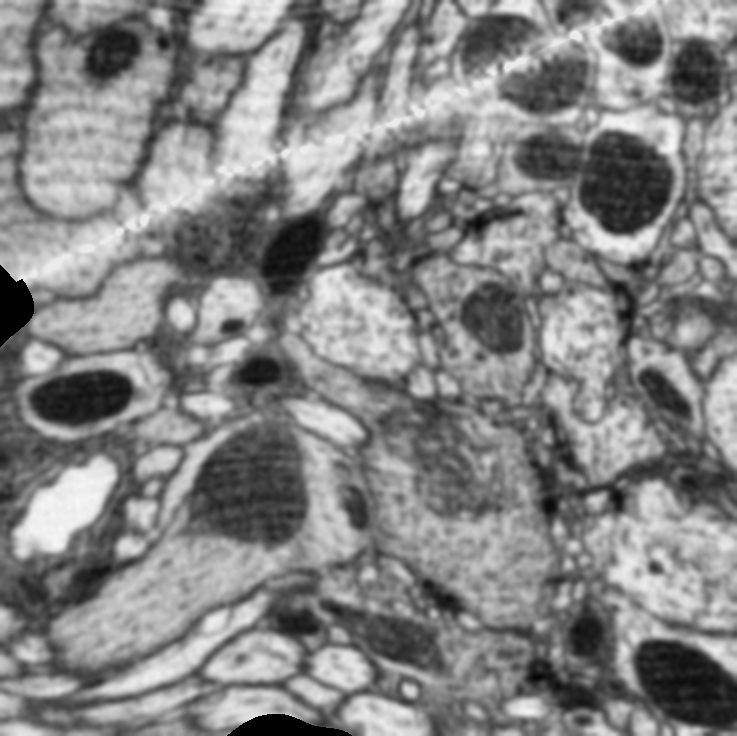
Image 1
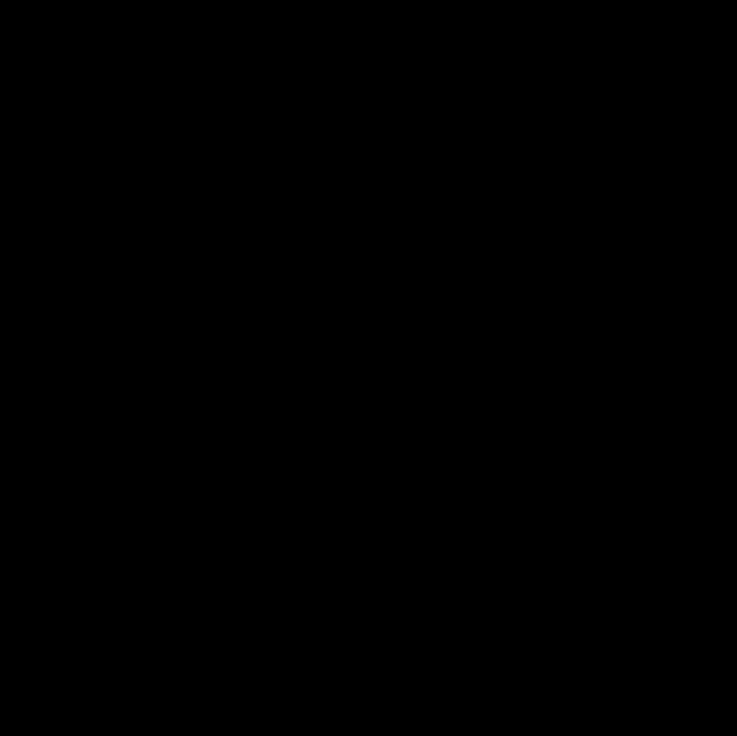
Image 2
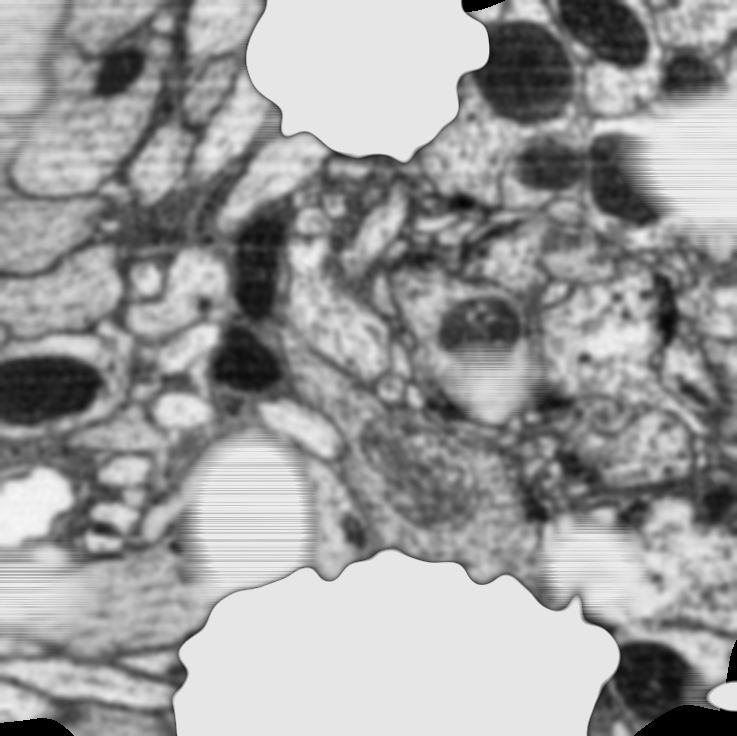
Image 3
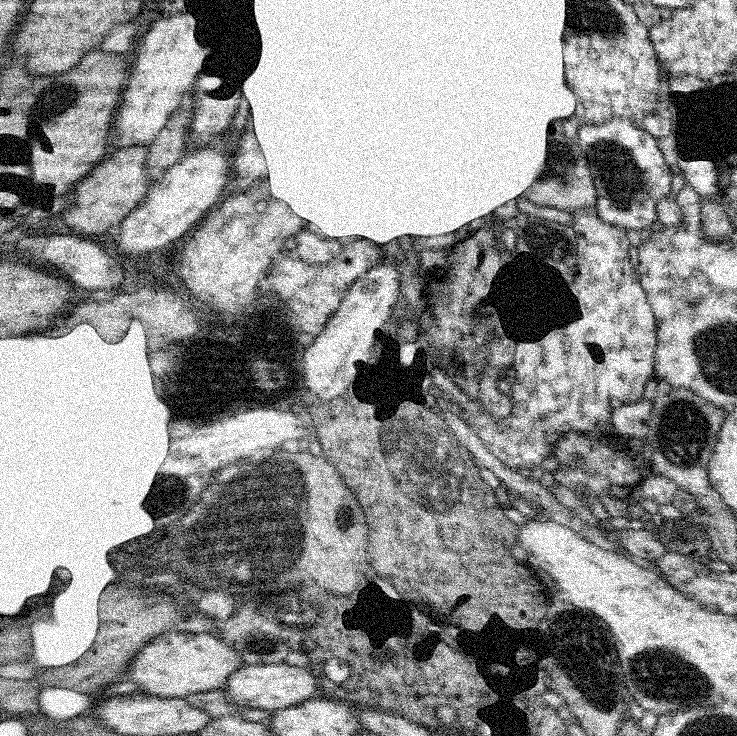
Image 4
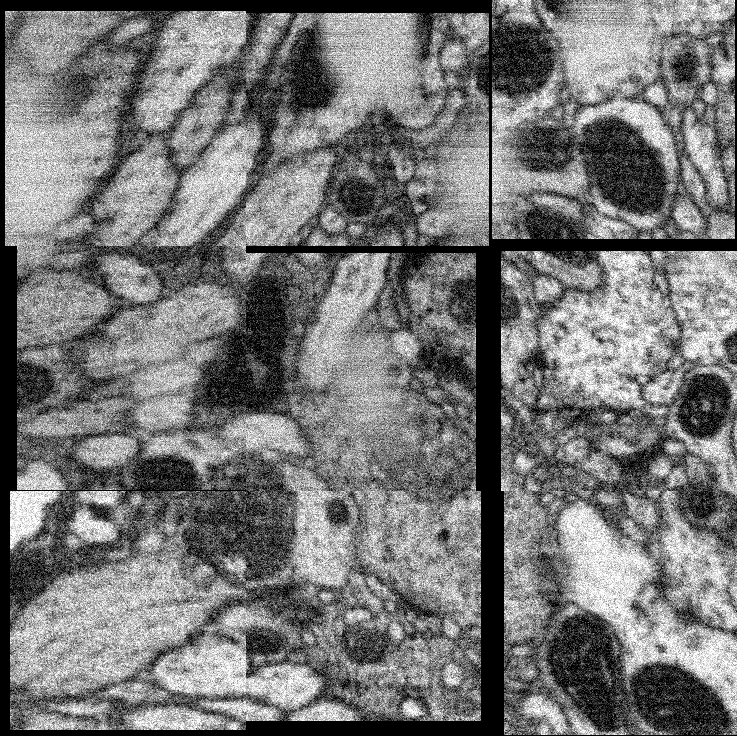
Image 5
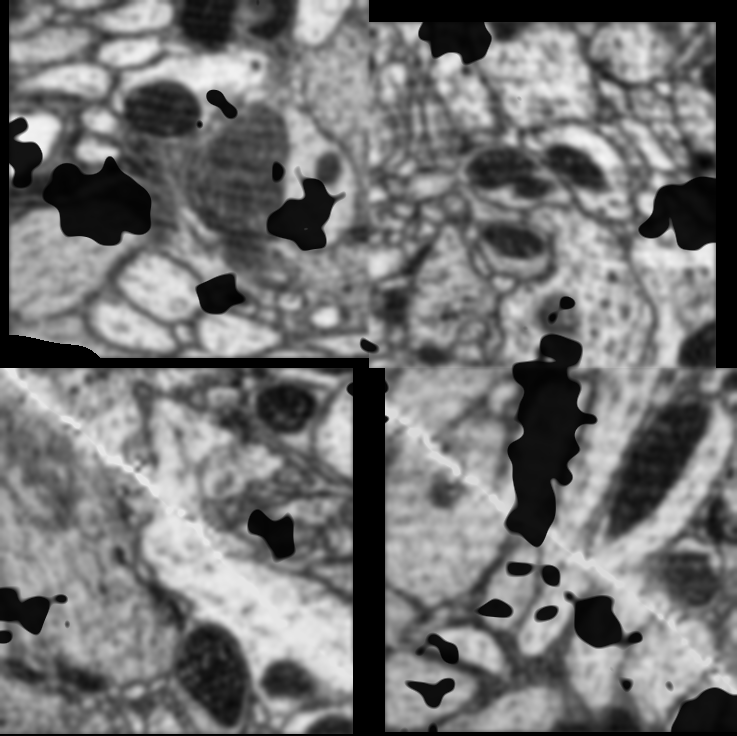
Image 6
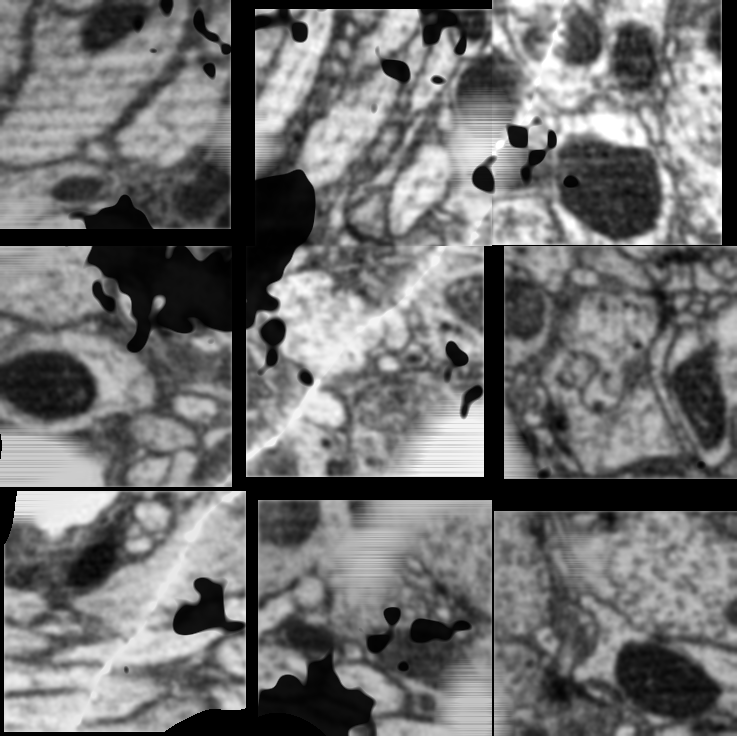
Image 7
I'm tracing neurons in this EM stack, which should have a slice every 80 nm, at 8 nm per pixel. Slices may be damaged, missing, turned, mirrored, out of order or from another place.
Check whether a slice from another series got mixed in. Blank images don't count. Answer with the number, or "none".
none

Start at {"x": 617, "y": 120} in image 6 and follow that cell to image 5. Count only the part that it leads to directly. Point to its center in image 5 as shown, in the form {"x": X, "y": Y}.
{"x": 701, "y": 144}

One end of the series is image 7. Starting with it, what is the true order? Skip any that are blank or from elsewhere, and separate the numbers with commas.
7, 1, 3, 5, 4, 6

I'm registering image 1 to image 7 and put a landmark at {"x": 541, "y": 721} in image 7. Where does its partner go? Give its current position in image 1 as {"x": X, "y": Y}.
{"x": 542, "y": 711}

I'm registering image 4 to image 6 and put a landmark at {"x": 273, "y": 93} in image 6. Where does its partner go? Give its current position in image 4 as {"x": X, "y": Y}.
{"x": 285, "y": 451}

